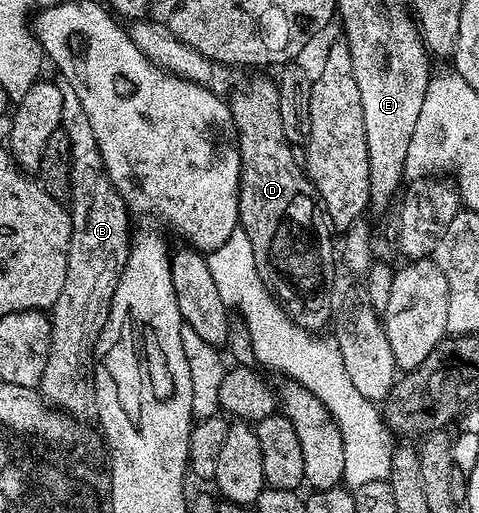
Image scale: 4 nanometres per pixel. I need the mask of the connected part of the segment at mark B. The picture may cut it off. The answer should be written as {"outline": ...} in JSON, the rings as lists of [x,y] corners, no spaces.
{"outline":[[[66,81],[60,82],[59,88],[59,126],[69,137],[71,150],[71,240],[65,285],[61,285],[61,297],[57,297],[55,306],[49,311],[51,352],[49,361],[45,361],[45,373],[41,373],[38,390],[52,404],[82,417],[95,406],[95,346],[101,329],[105,329],[117,281],[133,255],[133,219],[121,193],[117,193],[113,181],[109,181],[105,161],[101,161],[101,149],[97,149],[97,137],[93,137],[89,117],[81,106],[81,97],[73,93]]]}

